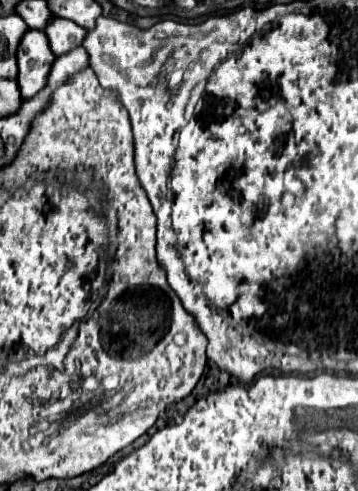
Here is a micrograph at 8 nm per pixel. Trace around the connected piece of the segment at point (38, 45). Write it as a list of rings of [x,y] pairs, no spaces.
[[[27,30],[17,48],[17,84],[23,98],[31,98],[43,86],[53,60],[47,36],[41,30]]]

